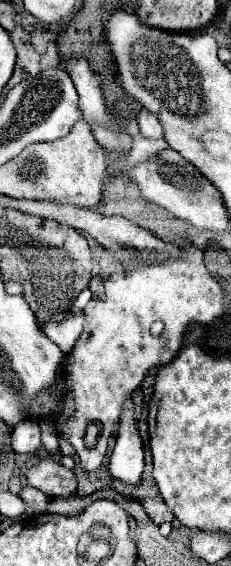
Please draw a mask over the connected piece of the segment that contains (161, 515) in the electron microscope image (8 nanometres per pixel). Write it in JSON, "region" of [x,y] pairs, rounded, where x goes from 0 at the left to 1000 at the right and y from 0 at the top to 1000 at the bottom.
{"region":[[[684,869],[684,876],[667,873],[667,876],[649,880],[649,915],[658,915],[675,926],[745,922],[745,919],[753,919],[745,901],[727,901],[727,894],[710,890],[710,883],[693,880],[693,869]]]}

